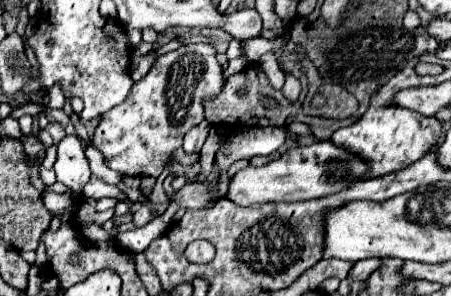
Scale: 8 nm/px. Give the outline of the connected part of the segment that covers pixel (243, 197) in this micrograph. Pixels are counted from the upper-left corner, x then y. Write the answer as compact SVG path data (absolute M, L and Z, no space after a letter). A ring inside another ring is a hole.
M331 140L315 142L311 146L297 146L281 154L281 158L255 168L247 166L239 170L229 180L227 198L239 206L253 206L261 202L299 202L313 200L341 188L347 188L353 182L359 182L365 172L365 162L357 160L357 156L349 156L343 148L337 148Z

